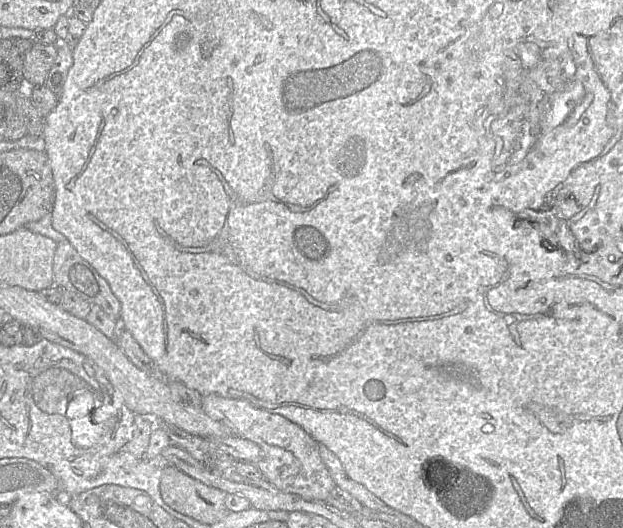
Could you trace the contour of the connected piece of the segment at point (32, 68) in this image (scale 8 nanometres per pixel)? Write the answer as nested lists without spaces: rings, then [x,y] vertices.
[[[34,43],[26,53],[24,78],[33,85],[43,85],[57,55],[57,45]]]

